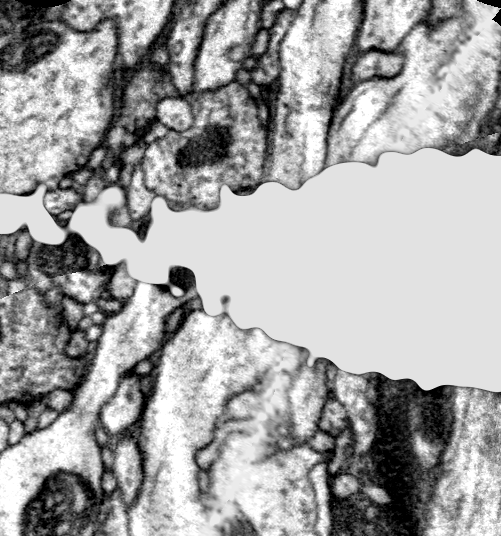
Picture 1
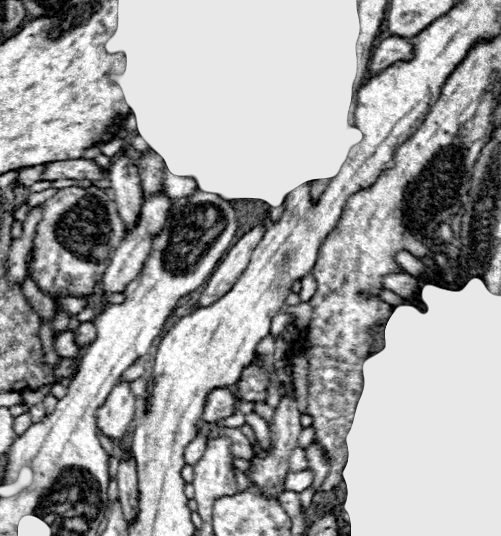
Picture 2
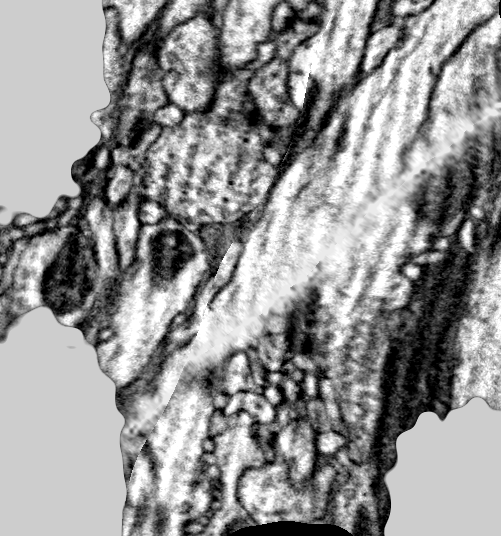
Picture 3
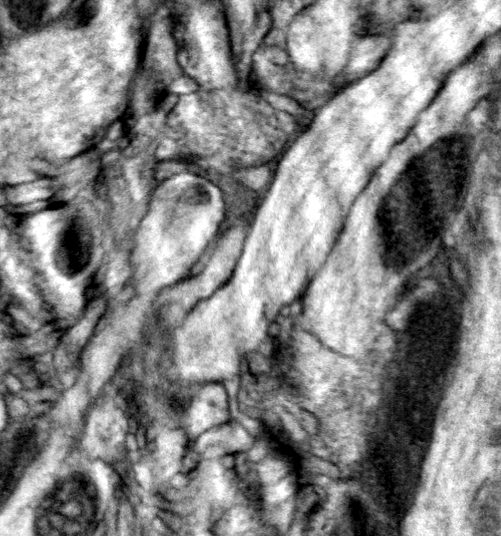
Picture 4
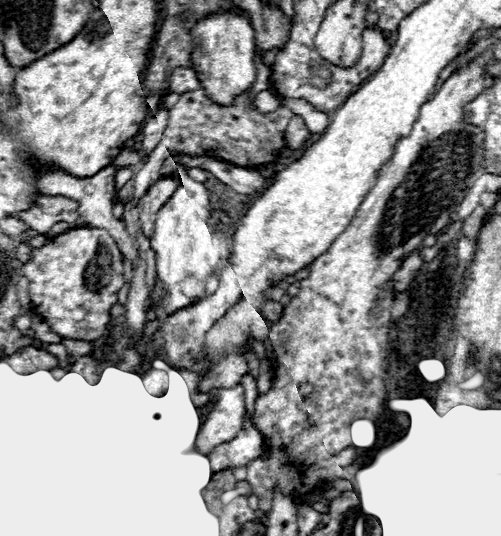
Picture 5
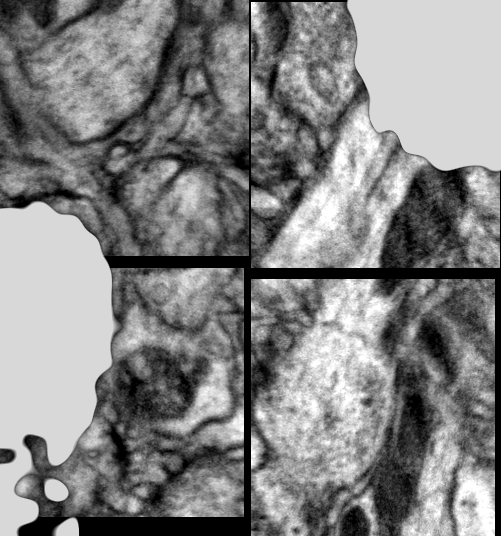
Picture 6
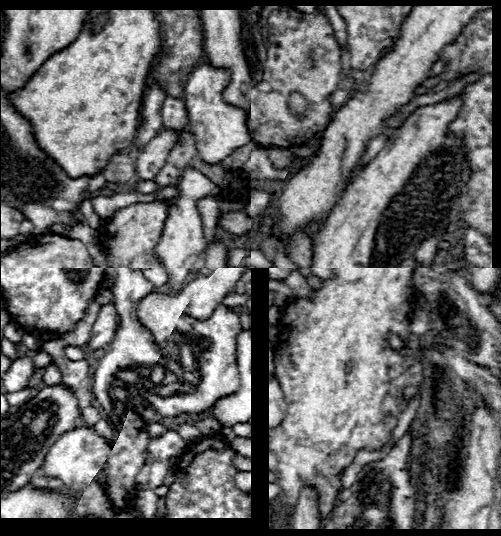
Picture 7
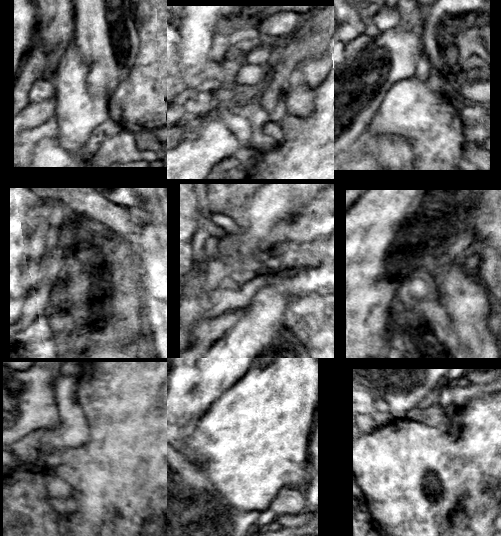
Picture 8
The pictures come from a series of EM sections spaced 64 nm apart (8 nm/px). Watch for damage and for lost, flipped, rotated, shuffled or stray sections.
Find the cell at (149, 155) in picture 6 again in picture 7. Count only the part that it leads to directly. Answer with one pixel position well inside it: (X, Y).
(149, 163)

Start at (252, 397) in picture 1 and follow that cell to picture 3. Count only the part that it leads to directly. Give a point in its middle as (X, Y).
(236, 376)

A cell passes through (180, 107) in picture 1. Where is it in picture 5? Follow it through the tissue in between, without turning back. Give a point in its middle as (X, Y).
(184, 80)

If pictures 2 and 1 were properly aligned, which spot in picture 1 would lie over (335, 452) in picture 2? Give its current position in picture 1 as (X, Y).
(360, 432)

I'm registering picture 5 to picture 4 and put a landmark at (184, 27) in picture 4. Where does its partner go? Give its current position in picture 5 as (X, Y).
(201, 22)

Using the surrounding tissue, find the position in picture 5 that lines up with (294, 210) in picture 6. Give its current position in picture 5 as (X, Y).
(272, 188)

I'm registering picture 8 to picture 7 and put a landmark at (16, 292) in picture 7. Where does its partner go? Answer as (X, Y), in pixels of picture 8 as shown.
(378, 498)

